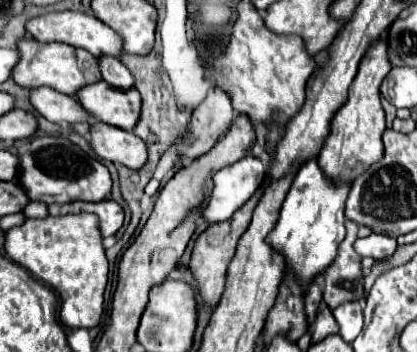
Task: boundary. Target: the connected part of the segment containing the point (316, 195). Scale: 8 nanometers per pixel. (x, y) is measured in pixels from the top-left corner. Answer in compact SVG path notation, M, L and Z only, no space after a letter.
M316 158L306 160L292 182L292 188L282 204L280 218L274 230L268 234L268 242L272 244L272 248L282 252L282 256L286 258L286 266L294 270L304 286L312 282L322 270L326 270L328 264L332 264L332 260L336 258L340 240L344 240L346 234L344 204L348 192L350 184L328 178L318 166Z

